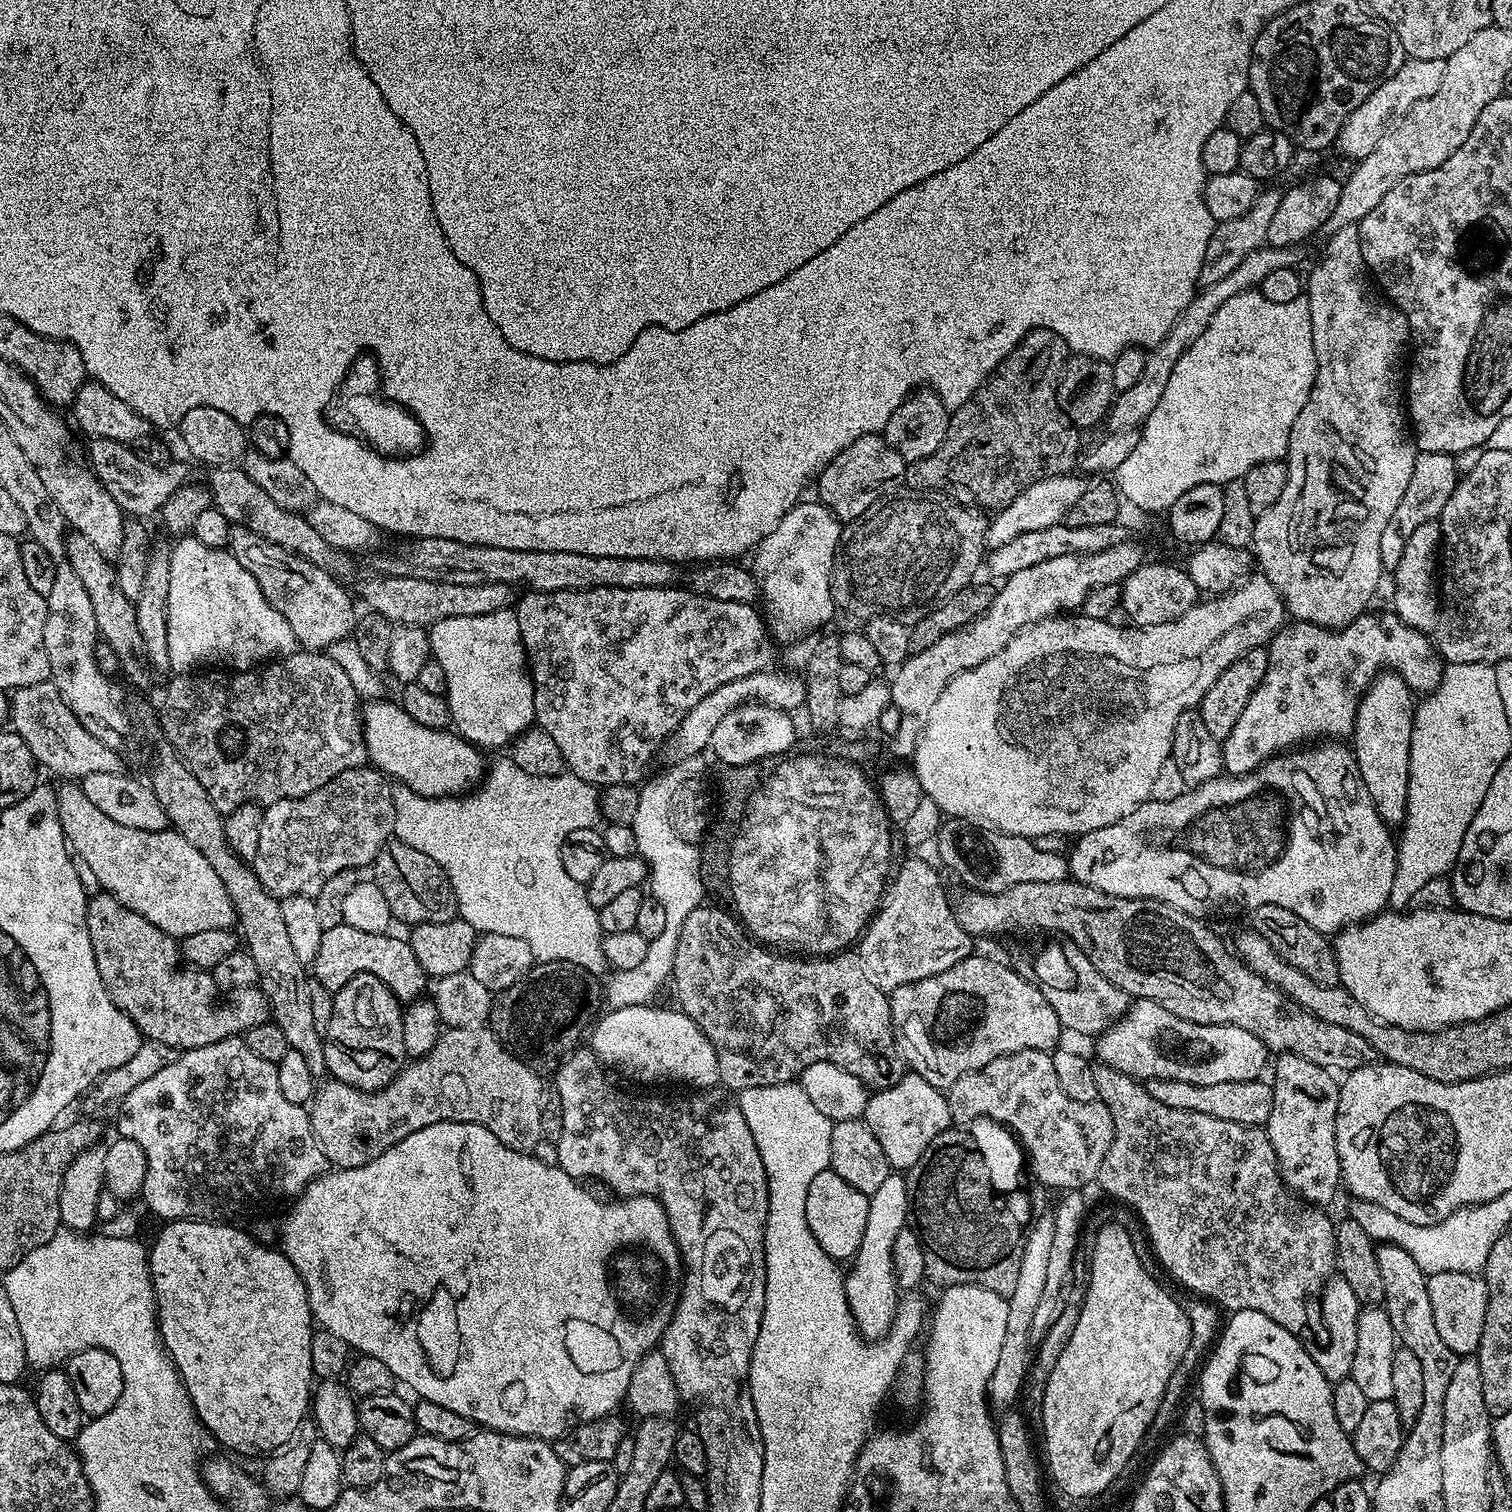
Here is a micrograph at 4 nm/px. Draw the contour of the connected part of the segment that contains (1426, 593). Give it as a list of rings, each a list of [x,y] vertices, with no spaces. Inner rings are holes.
[[[1436,520],[1426,522],[1410,534],[1406,550],[1402,550],[1402,562],[1394,569],[1396,589],[1392,592],[1392,604],[1395,614],[1414,630],[1425,634],[1436,631],[1436,622],[1440,619],[1440,594],[1438,591],[1438,557],[1442,552],[1440,525]]]

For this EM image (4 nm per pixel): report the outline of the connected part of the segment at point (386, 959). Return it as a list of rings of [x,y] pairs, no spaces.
[[[339,924],[333,928],[325,928],[322,943],[318,945],[318,954],[312,961],[310,968],[314,978],[322,982],[328,991],[336,993],[350,978],[365,972],[382,978],[388,989],[401,1002],[411,1002],[421,999],[425,995],[424,987],[429,987],[429,977],[424,975],[422,966],[418,966],[418,958],[414,958],[414,950],[407,939],[392,936],[388,932],[382,934],[366,934],[366,930],[354,930],[349,924]]]

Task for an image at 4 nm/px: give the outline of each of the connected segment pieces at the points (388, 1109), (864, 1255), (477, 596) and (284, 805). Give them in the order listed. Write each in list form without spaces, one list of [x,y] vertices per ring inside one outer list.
[[[481,1026],[479,1028],[448,1028],[441,1035],[440,1040],[426,1053],[425,1056],[413,1059],[411,1062],[405,1063],[404,1067],[394,1077],[388,1085],[379,1090],[365,1090],[357,1088],[354,1084],[344,1084],[341,1080],[335,1078],[329,1079],[329,1084],[321,1083],[318,1091],[310,1104],[310,1115],[312,1118],[312,1129],[316,1135],[316,1140],[320,1143],[320,1148],[324,1151],[325,1161],[329,1165],[336,1168],[353,1168],[354,1166],[363,1166],[366,1162],[370,1162],[374,1158],[378,1158],[378,1154],[382,1154],[386,1150],[390,1150],[390,1146],[394,1146],[398,1142],[402,1142],[402,1138],[406,1138],[410,1134],[414,1134],[414,1130],[422,1130],[426,1126],[430,1126],[439,1120],[457,1120],[458,1122],[466,1122],[467,1124],[477,1124],[478,1126],[486,1126],[486,1130],[490,1130],[490,1134],[494,1134],[494,1138],[498,1138],[510,1150],[515,1152],[531,1153],[533,1148],[542,1138],[540,1132],[540,1119],[544,1116],[544,1108],[540,1103],[544,1100],[544,1088],[540,1085],[541,1077],[537,1073],[531,1072],[525,1064],[523,1064],[514,1053],[506,1050],[506,1046],[501,1042],[495,1034],[492,1033],[491,1027]]]
[[[890,1174],[878,1190],[868,1197],[868,1213],[866,1214],[866,1231],[862,1233],[862,1242],[856,1255],[850,1261],[852,1269],[844,1276],[844,1293],[848,1308],[852,1311],[852,1321],[865,1341],[880,1339],[888,1332],[892,1320],[896,1316],[898,1289],[896,1287],[896,1263],[892,1257],[894,1238],[898,1238],[898,1230],[909,1223],[910,1209],[906,1182],[900,1174]]]
[[[368,576],[357,586],[355,595],[368,603],[367,607],[380,616],[391,620],[393,625],[417,624],[419,628],[427,629],[429,626],[442,622],[448,618],[473,617],[475,615],[490,614],[494,611],[507,609],[513,603],[513,589],[506,584],[447,584],[444,580],[419,580],[413,576]]]
[[[365,766],[346,770],[326,786],[297,800],[267,805],[262,834],[258,834],[258,854],[250,861],[265,890],[277,898],[314,898],[326,886],[326,878],[334,878],[342,864],[357,870],[364,870],[367,864],[369,867],[393,835],[392,789],[383,772]]]

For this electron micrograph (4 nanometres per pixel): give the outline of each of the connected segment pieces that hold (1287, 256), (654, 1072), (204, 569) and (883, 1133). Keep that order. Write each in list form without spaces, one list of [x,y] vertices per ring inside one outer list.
[[[1265,246],[1259,248],[1250,254],[1246,254],[1246,258],[1242,260],[1241,265],[1234,270],[1230,270],[1230,274],[1226,274],[1226,278],[1222,278],[1222,282],[1203,285],[1196,295],[1189,299],[1186,307],[1180,311],[1174,326],[1170,326],[1166,338],[1162,338],[1162,342],[1156,343],[1155,348],[1148,352],[1146,370],[1142,370],[1138,382],[1134,382],[1134,386],[1130,386],[1130,390],[1119,393],[1113,399],[1106,417],[1106,424],[1109,424],[1107,427],[1111,431],[1123,431],[1137,429],[1140,425],[1143,425],[1146,417],[1154,410],[1154,406],[1158,406],[1158,402],[1162,398],[1162,390],[1166,390],[1166,382],[1170,380],[1170,374],[1178,362],[1178,358],[1182,358],[1185,350],[1200,337],[1202,330],[1206,330],[1206,326],[1210,326],[1210,318],[1214,318],[1214,314],[1218,314],[1222,302],[1234,298],[1234,294],[1242,294],[1255,289],[1262,282],[1262,278],[1266,278],[1266,274],[1270,274],[1274,270],[1299,265],[1300,250],[1296,246]]]
[[[651,1003],[622,1006],[605,1011],[595,1021],[590,1047],[600,1063],[605,1066],[613,1064],[644,1084],[656,1084],[659,1080],[685,1080],[693,1084],[693,1089],[711,1089],[720,1075],[714,1046],[710,1046],[706,1034],[702,1034],[699,1026],[685,1012],[675,1007],[652,1007]]]
[[[191,534],[177,539],[175,543],[171,545],[171,549],[172,577],[170,578],[170,598],[168,599],[168,625],[166,626],[166,638],[168,639],[168,647],[172,653],[172,663],[170,668],[173,673],[188,674],[195,669],[192,668],[195,664],[212,664],[208,666],[220,666],[230,663],[231,660],[233,664],[231,667],[233,669],[252,670],[257,666],[263,665],[265,662],[282,660],[285,656],[293,656],[293,654],[297,652],[298,645],[296,642],[296,635],[294,634],[294,630],[290,630],[290,622],[286,622],[286,618],[282,618],[282,614],[278,614],[278,610],[270,604],[266,598],[266,594],[264,594],[258,586],[254,574],[250,574],[250,570],[246,570],[246,566],[242,566],[242,562],[238,562],[238,558],[234,558],[231,551],[206,546],[202,542],[198,542],[198,538]]]
[[[906,1074],[894,1082],[894,1086],[873,1091],[862,1119],[874,1138],[878,1138],[878,1146],[882,1146],[882,1154],[886,1154],[886,1162],[892,1170],[912,1168],[914,1162],[922,1158],[926,1146],[930,1146],[930,1142],[934,1142],[934,1138],[953,1123],[947,1095],[930,1086],[926,1078],[915,1074]]]

